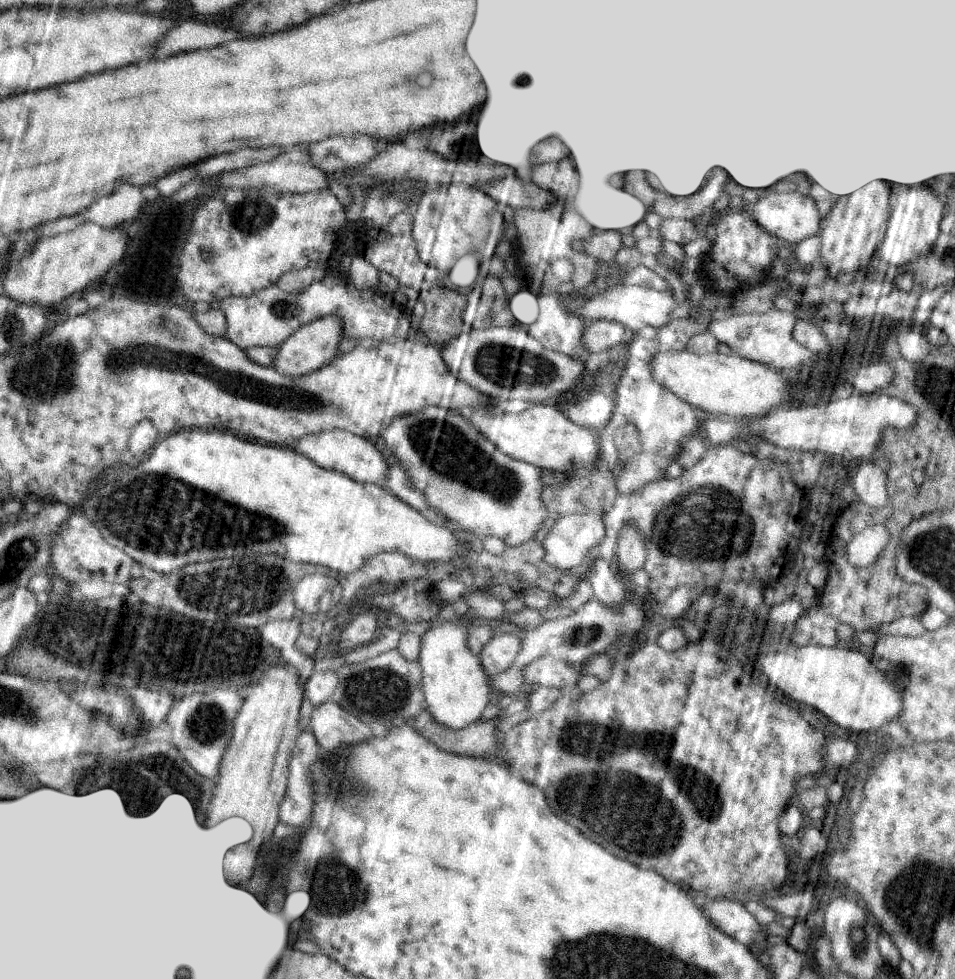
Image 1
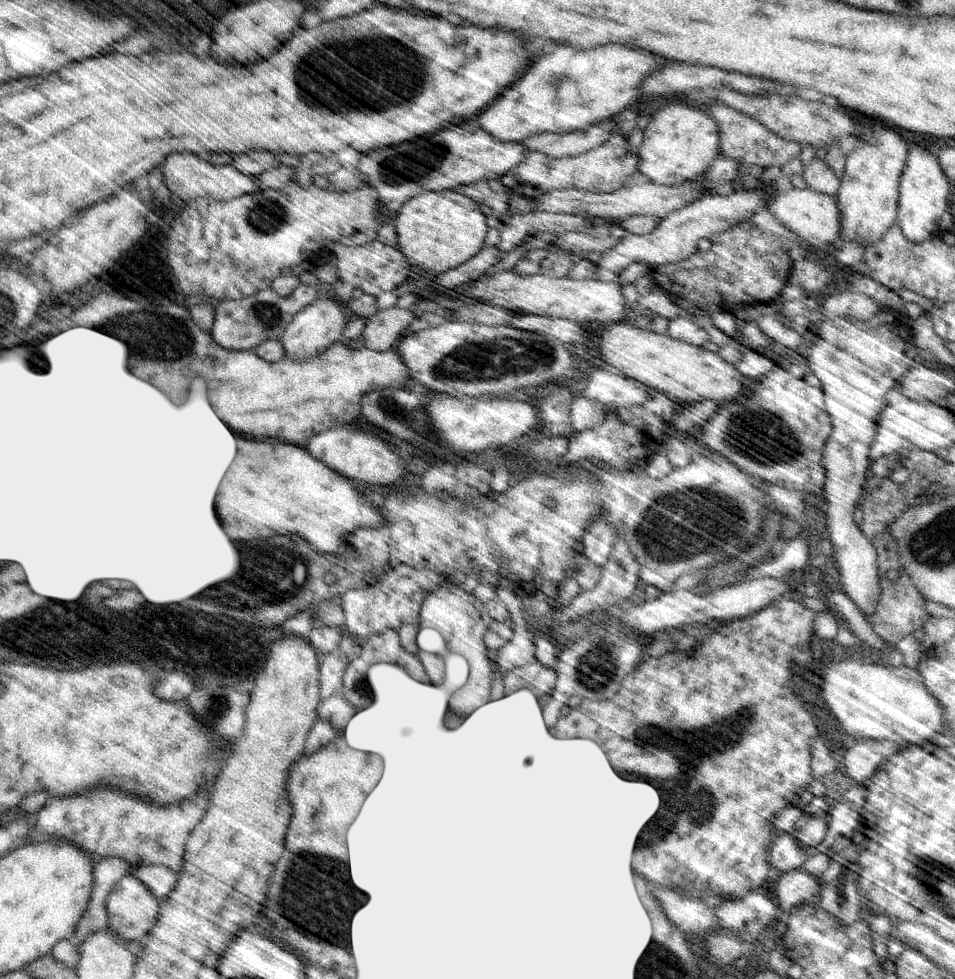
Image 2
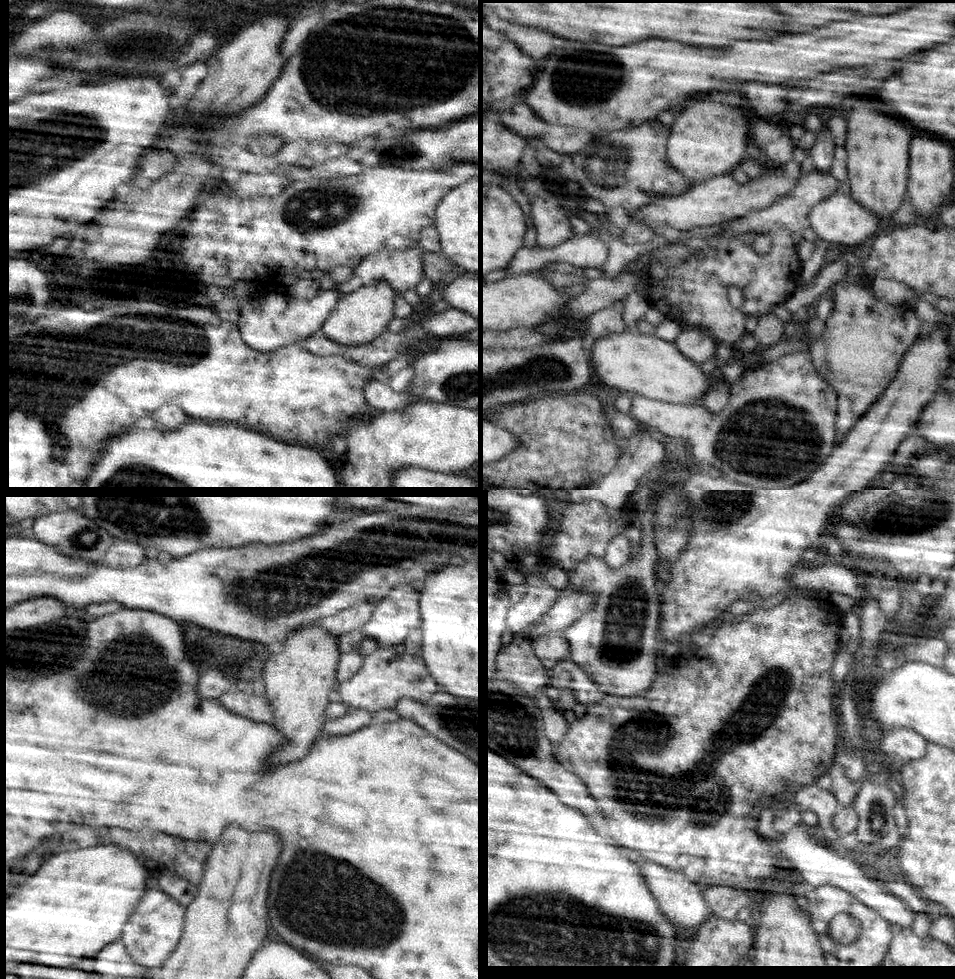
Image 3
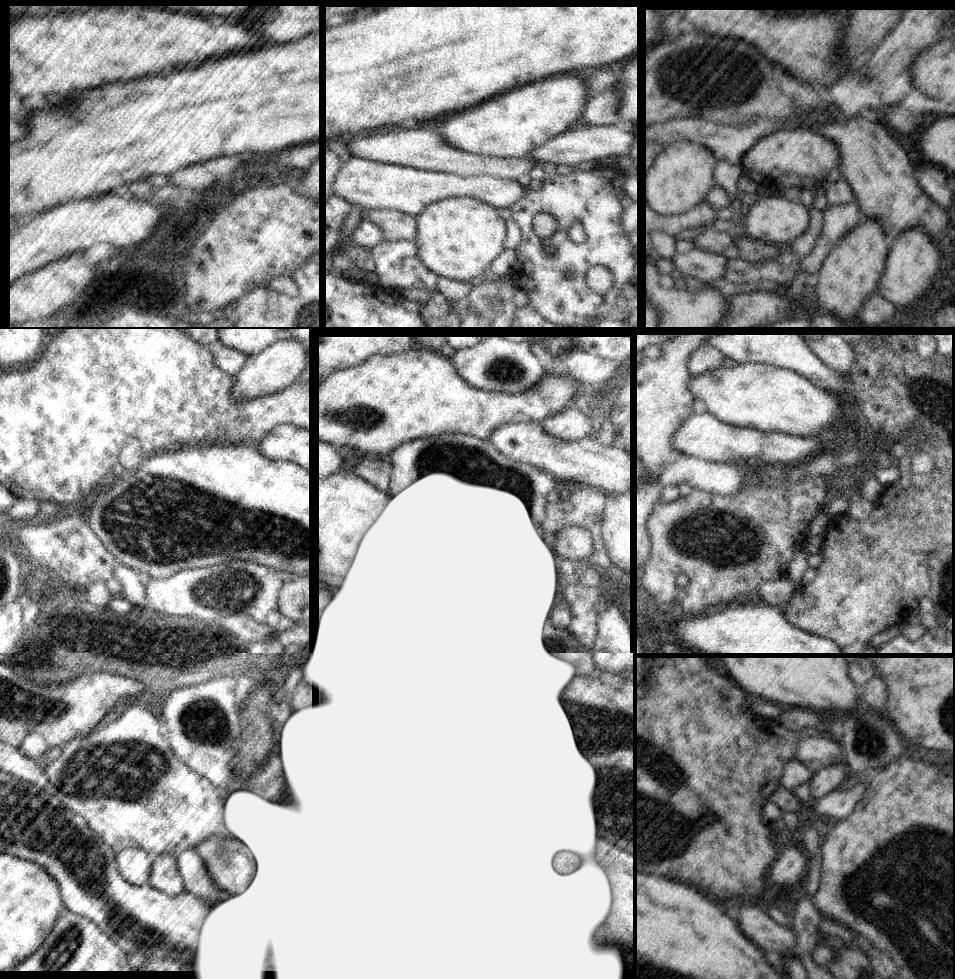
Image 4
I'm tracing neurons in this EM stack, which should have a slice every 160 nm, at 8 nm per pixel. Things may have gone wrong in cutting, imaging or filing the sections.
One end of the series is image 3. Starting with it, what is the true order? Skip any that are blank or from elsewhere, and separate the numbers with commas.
3, 2, 1, 4

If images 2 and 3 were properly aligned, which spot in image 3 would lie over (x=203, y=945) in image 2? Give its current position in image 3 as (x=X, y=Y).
(x=217, y=947)

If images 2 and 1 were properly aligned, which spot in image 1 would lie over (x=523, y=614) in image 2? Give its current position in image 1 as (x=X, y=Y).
(x=526, y=615)

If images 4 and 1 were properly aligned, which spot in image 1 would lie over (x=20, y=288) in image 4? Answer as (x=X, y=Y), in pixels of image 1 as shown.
(x=10, y=282)

